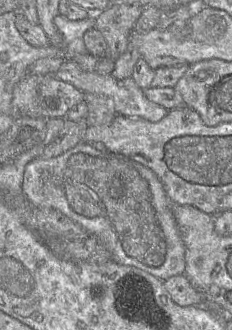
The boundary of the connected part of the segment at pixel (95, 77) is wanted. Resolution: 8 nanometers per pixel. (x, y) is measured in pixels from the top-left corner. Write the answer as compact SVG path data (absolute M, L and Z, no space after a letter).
M66 59L53 75L64 82L72 84L84 93L95 93L110 99L114 104L117 114L129 118L142 118L150 122L158 122L169 111L165 107L148 99L144 94L144 90L132 78L116 79L113 75L101 75L96 71L89 72L83 70L71 59Z

